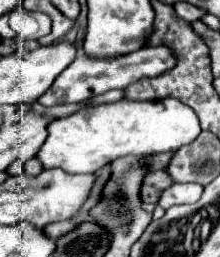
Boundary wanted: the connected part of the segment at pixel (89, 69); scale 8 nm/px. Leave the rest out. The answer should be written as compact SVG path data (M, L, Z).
M143 47L135 53L129 53L121 59L89 59L85 55L79 55L59 77L57 83L45 95L41 95L39 103L43 107L53 107L53 105L63 105L63 103L77 103L85 101L93 95L107 93L111 89L125 89L127 85L143 79L143 77L159 77L165 71L171 71L177 65L177 59L169 47Z

